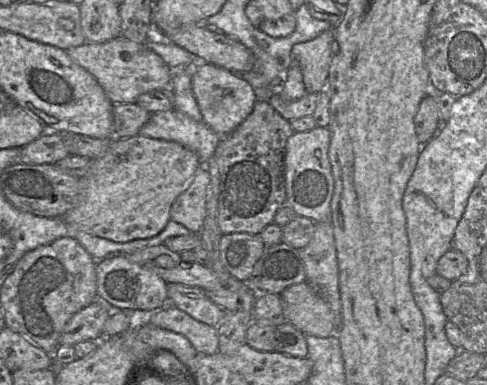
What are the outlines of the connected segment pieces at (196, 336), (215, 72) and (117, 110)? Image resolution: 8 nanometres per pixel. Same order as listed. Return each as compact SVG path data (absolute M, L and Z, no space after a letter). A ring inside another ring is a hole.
M166 305L152 315L148 323L183 335L199 354L211 355L219 350L217 327L194 319L175 306Z
M205 64L191 69L191 75L192 91L202 115L202 122L220 137L230 134L252 112L256 102L255 92L239 74L214 64Z
M137 103L113 105L113 139L124 139L139 134L151 113Z

